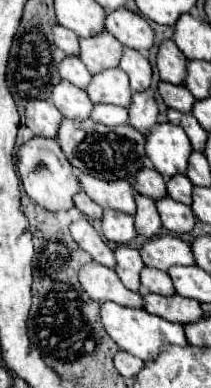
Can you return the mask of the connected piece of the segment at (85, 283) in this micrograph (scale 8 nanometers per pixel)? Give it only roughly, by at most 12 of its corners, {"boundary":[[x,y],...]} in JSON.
{"boundary":[[88,262],[78,270],[82,290],[96,302],[142,308],[112,268]]}

